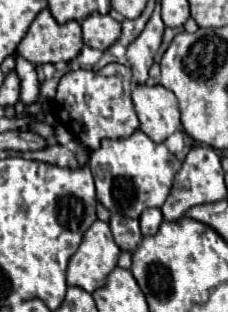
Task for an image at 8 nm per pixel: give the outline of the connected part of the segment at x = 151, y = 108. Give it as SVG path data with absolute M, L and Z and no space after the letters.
M137 85L133 89L133 103L141 123L139 129L155 143L163 143L181 125L177 97L163 85Z

